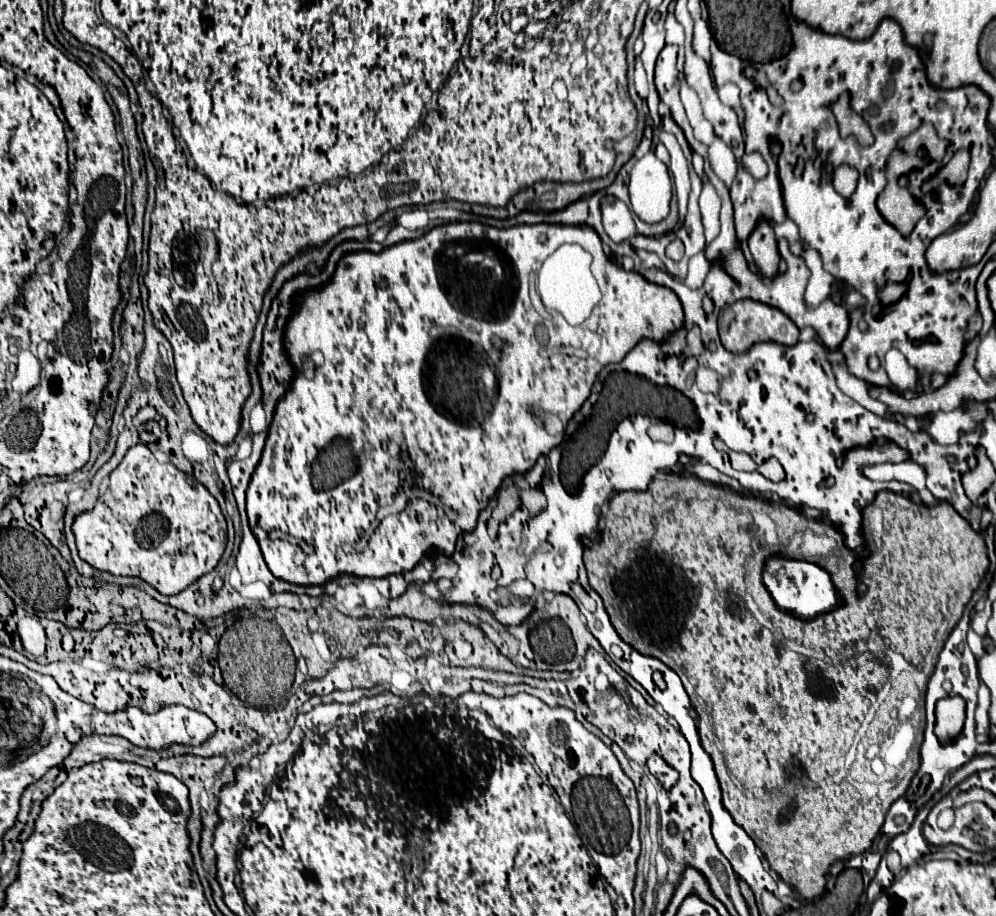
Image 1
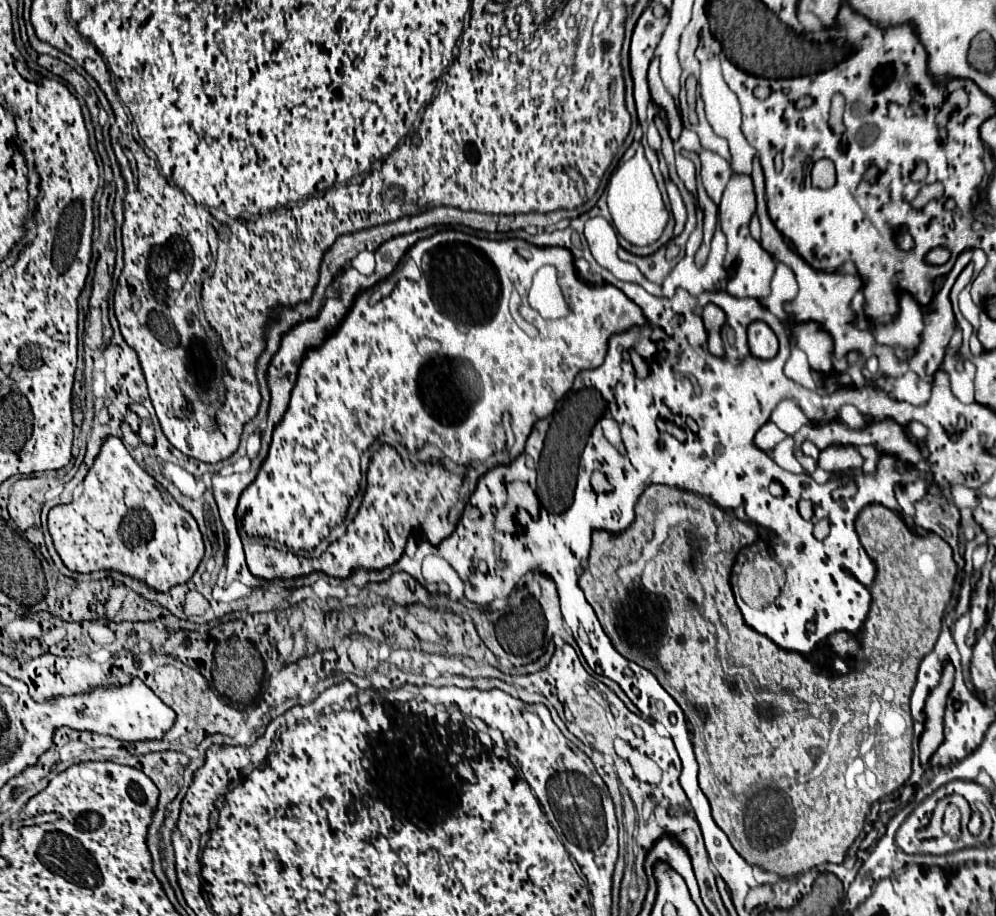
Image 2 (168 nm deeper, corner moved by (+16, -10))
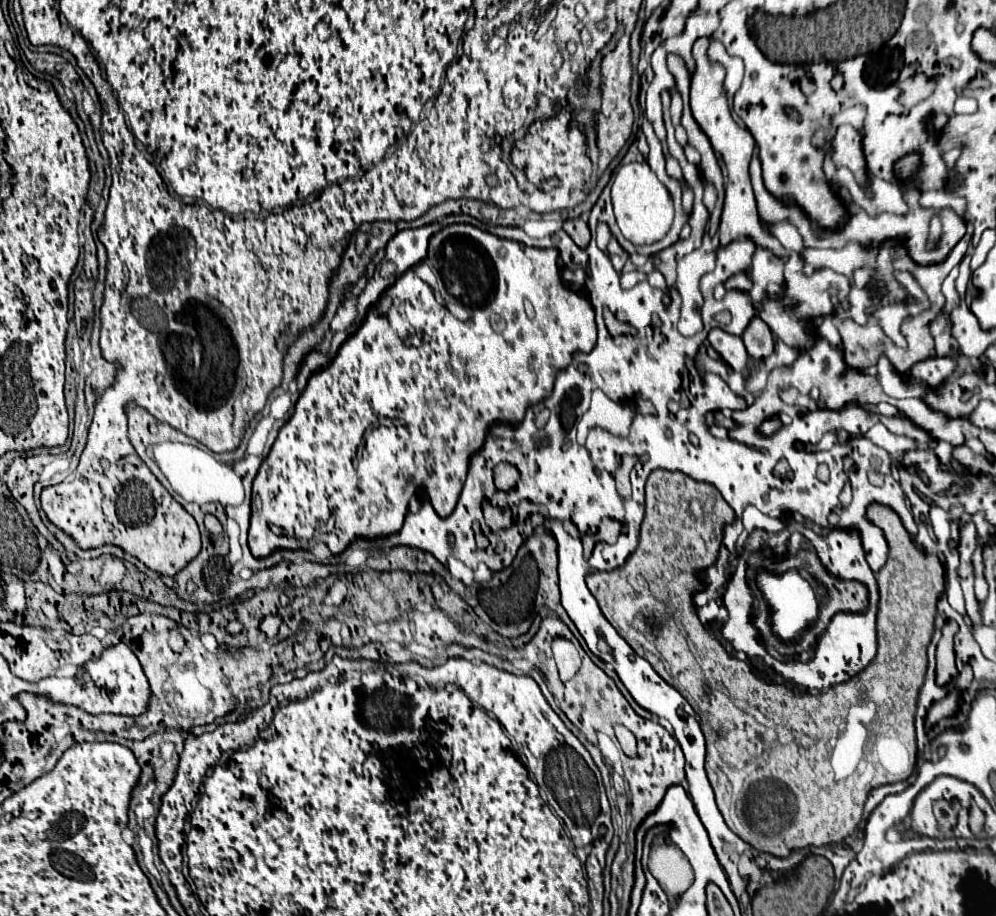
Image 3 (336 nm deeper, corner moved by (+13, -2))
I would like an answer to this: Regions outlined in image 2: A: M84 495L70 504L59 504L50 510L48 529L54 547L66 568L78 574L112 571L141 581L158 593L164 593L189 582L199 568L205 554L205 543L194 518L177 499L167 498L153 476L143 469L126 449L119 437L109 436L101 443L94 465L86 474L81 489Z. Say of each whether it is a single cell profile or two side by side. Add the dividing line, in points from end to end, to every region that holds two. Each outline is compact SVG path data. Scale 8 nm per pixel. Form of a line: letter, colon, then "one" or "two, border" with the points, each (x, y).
A: one

